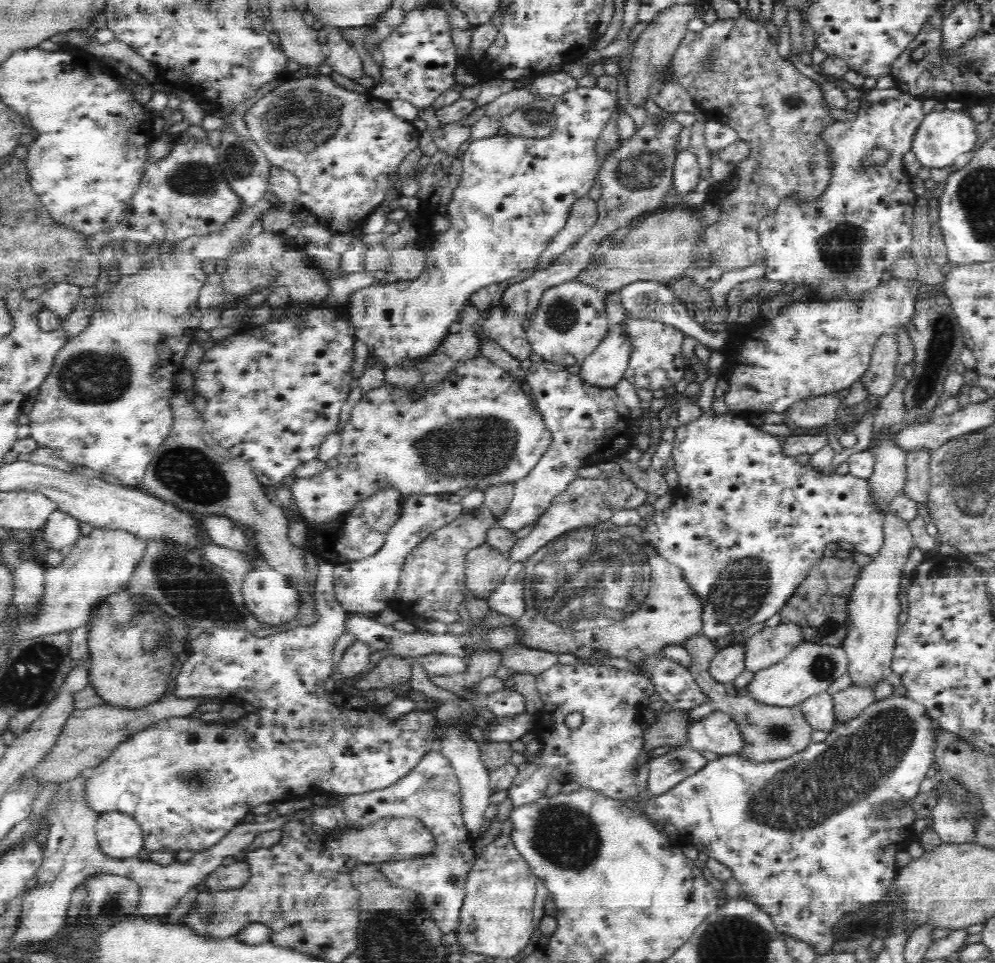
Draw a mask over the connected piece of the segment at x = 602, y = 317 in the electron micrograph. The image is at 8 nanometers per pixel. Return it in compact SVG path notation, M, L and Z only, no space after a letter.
M576 279L545 288L537 310L531 316L534 322L525 331L534 352L544 361L564 367L580 365L611 332L603 292Z

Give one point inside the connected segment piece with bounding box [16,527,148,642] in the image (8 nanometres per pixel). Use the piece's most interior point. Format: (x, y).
(103, 561)

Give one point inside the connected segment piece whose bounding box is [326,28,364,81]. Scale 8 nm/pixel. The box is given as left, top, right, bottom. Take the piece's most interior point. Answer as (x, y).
(342, 59)

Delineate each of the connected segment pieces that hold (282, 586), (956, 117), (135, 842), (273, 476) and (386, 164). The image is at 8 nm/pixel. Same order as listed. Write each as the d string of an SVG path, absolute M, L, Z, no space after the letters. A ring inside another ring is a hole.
M262 565L241 584L244 604L253 618L266 627L280 629L295 619L298 610L296 591L286 577L270 565Z
M934 108L923 116L912 135L911 151L924 168L944 168L952 165L958 156L970 152L976 142L976 123L965 110Z
M111 810L95 818L99 847L111 858L126 858L143 848L144 831L136 817Z
M326 307L294 308L286 312L284 320L266 320L266 324L256 325L254 332L235 332L216 343L209 343L205 347L204 356L196 370L192 373L192 393L205 398L205 409L200 413L205 421L205 432L209 434L222 448L228 450L233 457L245 462L255 472L258 482L265 488L273 488L284 480L284 477L297 466L316 461L320 454L320 446L330 432L339 428L340 409L345 403L350 384L352 384L353 343L356 338L355 328L338 309Z
M306 75L303 78L294 80L288 76L283 76L282 82L272 88L270 92L264 94L262 98L256 100L246 112L244 112L243 121L248 128L249 138L258 146L258 149L265 154L265 158L274 166L292 172L300 182L301 194L299 202L310 212L314 213L317 218L317 223L330 230L334 235L342 235L348 233L359 232L360 224L364 222L385 198L386 193L391 188L393 179L397 177L398 169L403 159L413 149L419 146L421 136L420 130L412 121L394 114L386 100L372 95L370 92L367 95L356 93L348 88L340 86L336 80L333 80L330 75Z

